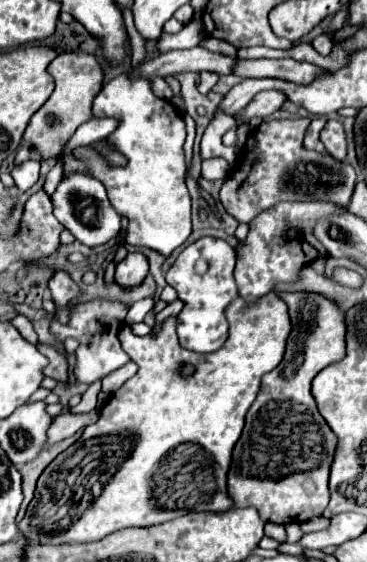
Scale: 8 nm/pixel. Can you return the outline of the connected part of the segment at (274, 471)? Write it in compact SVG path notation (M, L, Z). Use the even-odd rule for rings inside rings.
M278 291L278 295L284 297L288 305L292 331L288 335L284 359L274 371L262 377L260 393L246 413L246 425L234 447L234 457L228 471L230 473L228 491L230 497L234 497L234 507L254 507L258 509L264 523L288 525L288 523L304 523L316 515L322 515L330 501L328 471L336 449L336 435L326 425L324 417L318 413L316 401L310 393L310 383L316 377L316 373L320 373L324 367L346 357L346 323L344 323L346 311L340 309L336 301L322 295L300 297L300 293L290 293L290 291ZM292 473L306 473L306 483L280 481Z

